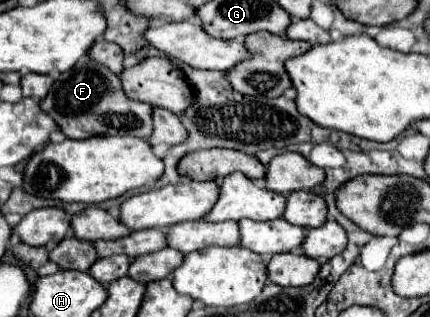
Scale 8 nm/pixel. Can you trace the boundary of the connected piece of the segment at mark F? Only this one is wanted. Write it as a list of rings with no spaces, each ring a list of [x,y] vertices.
[[[87,56],[79,58],[71,70],[59,74],[51,86],[51,92],[41,100],[39,106],[55,120],[61,134],[71,140],[79,140],[81,130],[89,136],[129,134],[147,138],[151,134],[151,106],[129,100],[121,88],[119,76],[101,64],[87,60]]]

